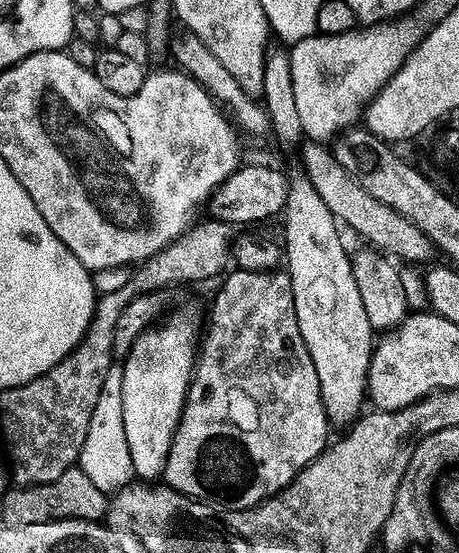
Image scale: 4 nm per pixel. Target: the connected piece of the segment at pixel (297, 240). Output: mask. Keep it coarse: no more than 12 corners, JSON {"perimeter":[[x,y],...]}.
{"perimeter":[[307,171],[282,213],[298,330],[324,413],[366,404],[374,330]]}

